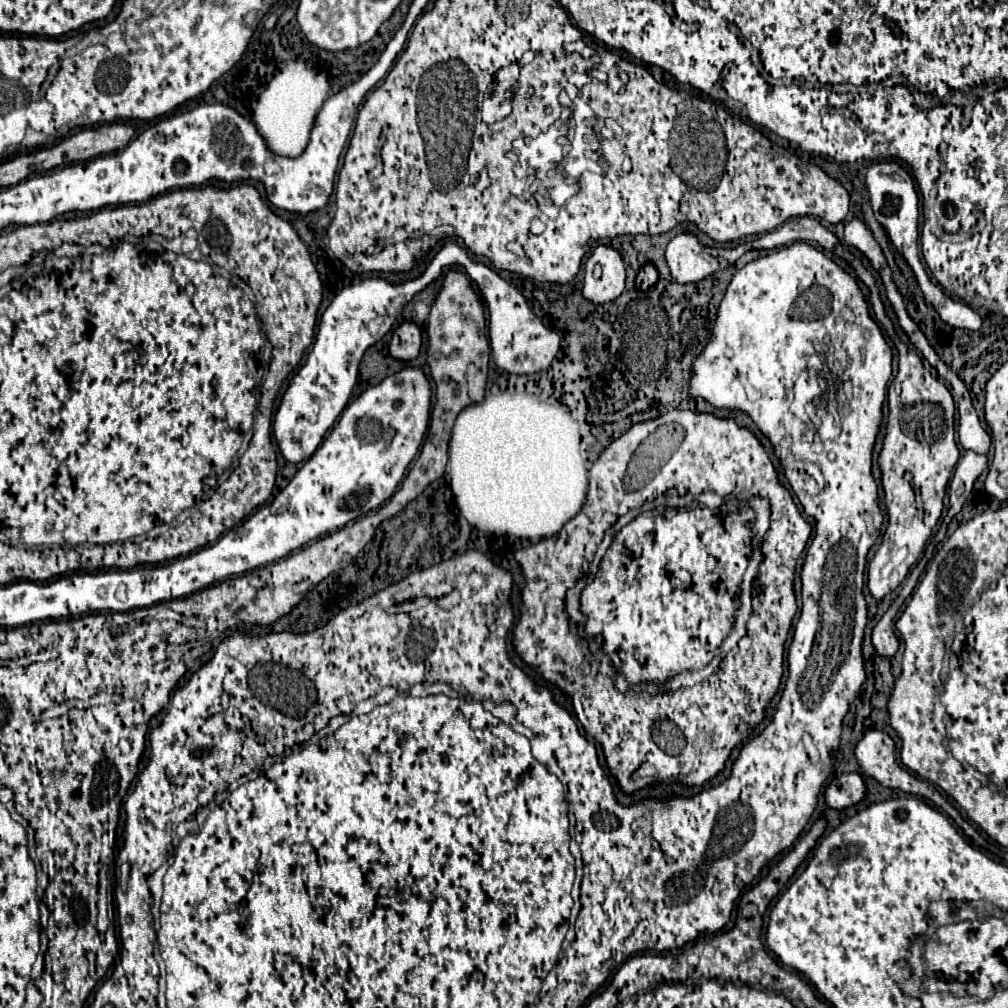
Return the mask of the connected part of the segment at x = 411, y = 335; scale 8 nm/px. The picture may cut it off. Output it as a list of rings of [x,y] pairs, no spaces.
[[[413,322],[401,324],[389,342],[389,354],[395,360],[413,360],[421,350],[421,332]]]

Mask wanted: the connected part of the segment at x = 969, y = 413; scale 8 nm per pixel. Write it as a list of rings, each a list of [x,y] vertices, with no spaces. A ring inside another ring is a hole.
[[[947,368],[949,374],[945,374],[945,378],[949,376],[949,386],[951,386],[951,394],[957,402],[957,410],[959,410],[959,444],[965,450],[973,450],[977,454],[987,454],[989,446],[991,446],[991,436],[987,434],[987,430],[981,426],[977,412],[973,410],[971,404],[971,396],[967,386],[959,380],[959,376]]]

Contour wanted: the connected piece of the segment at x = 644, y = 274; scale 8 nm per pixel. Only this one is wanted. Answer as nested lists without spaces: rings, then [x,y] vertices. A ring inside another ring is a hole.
[[[645,264],[645,266],[639,270],[637,278],[635,278],[635,286],[637,286],[639,290],[647,290],[647,288],[651,288],[651,286],[657,282],[657,278],[659,278],[659,274],[657,274],[655,266],[653,266],[653,264]]]

